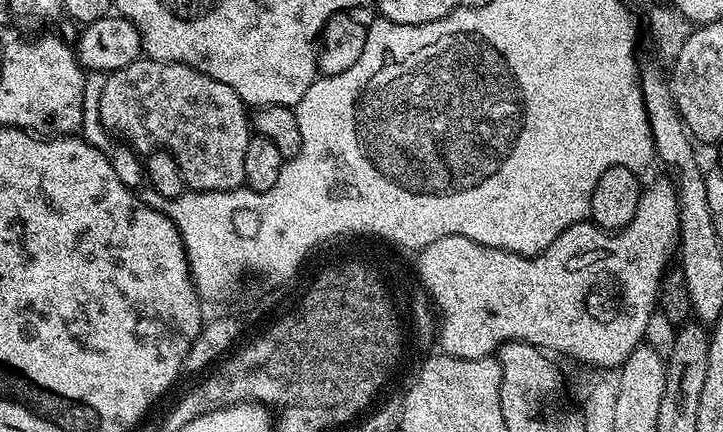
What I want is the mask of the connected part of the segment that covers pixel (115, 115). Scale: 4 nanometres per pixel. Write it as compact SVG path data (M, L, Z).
M141 58L130 62L130 66L122 66L122 70L107 73L102 91L101 122L109 133L124 136L123 143L137 154L163 150L172 155L191 191L233 191L246 181L249 109L226 82L218 82L190 66L173 60L162 62Z

